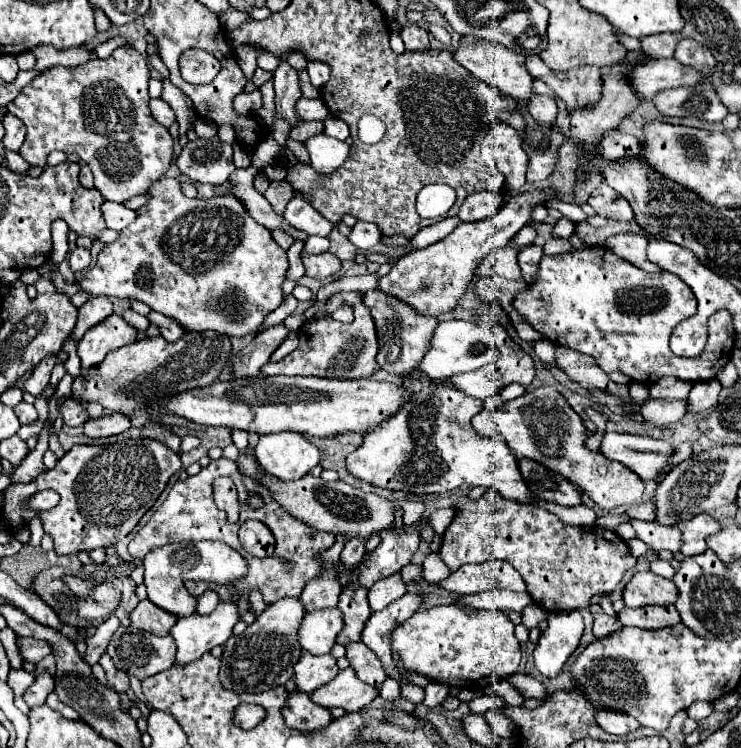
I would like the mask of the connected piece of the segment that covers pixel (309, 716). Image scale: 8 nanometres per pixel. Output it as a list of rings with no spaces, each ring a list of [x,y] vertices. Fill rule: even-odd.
[[[298,690],[290,692],[290,702],[284,706],[284,720],[286,726],[296,728],[300,732],[314,732],[322,726],[328,726],[334,718],[328,708],[318,706],[310,700],[308,694],[302,694]]]

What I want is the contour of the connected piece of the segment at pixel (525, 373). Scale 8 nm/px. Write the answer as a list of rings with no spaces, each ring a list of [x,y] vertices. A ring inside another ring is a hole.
[[[506,336],[500,346],[500,356],[496,362],[486,364],[468,374],[452,376],[452,378],[448,378],[448,382],[458,386],[472,398],[486,400],[496,390],[502,390],[504,386],[508,386],[512,382],[528,386],[532,382],[534,374],[536,374],[534,360],[520,346],[516,350],[516,342],[510,336]]]

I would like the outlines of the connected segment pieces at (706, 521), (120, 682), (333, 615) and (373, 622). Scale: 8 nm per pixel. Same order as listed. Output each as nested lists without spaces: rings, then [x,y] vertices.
[[[702,512],[702,514],[696,514],[696,518],[692,518],[688,522],[680,522],[678,526],[682,530],[682,540],[684,540],[682,554],[696,556],[706,550],[706,536],[716,534],[720,522],[714,520],[710,514]]]
[[[106,652],[102,654],[102,658],[98,660],[98,664],[104,668],[106,678],[108,678],[108,684],[110,684],[116,692],[126,692],[126,688],[130,686],[130,684],[128,684],[128,676],[114,666],[114,662],[110,660],[110,656],[108,656]]]
[[[338,606],[328,610],[308,612],[300,626],[302,648],[310,654],[326,654],[332,650],[338,632],[344,628],[342,612]]]
[[[404,594],[402,598],[394,600],[392,604],[388,604],[384,610],[380,612],[374,612],[364,630],[362,630],[362,642],[376,652],[376,656],[382,660],[382,664],[386,666],[386,672],[390,678],[396,678],[398,682],[400,680],[406,680],[394,660],[392,660],[392,646],[390,646],[390,636],[392,636],[392,630],[396,626],[400,626],[402,622],[406,622],[422,604],[422,596],[420,594]]]

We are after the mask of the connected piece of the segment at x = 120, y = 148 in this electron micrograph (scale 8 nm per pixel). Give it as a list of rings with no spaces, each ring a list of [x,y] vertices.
[[[132,46],[116,48],[106,60],[94,58],[94,60],[90,60],[86,66],[76,66],[76,68],[58,66],[58,68],[50,68],[50,70],[38,74],[38,78],[34,78],[34,80],[8,104],[8,112],[14,114],[14,116],[18,116],[18,118],[24,122],[24,126],[26,126],[26,140],[24,140],[24,144],[22,144],[20,156],[22,156],[26,162],[30,162],[32,166],[46,166],[46,156],[48,156],[52,150],[62,150],[62,152],[66,152],[66,154],[72,154],[72,152],[74,152],[74,154],[78,154],[78,156],[90,166],[92,174],[94,174],[94,186],[96,186],[96,190],[98,190],[106,200],[124,202],[124,200],[128,200],[128,198],[132,198],[132,196],[144,194],[158,178],[164,176],[164,172],[168,170],[168,166],[170,166],[170,162],[172,162],[172,138],[170,138],[168,130],[166,130],[162,124],[158,124],[158,122],[154,120],[154,116],[150,114],[150,108],[148,108],[148,100],[150,100],[150,96],[148,96],[148,80],[150,80],[148,64],[146,64],[146,60],[142,58],[142,54],[136,52]]]

